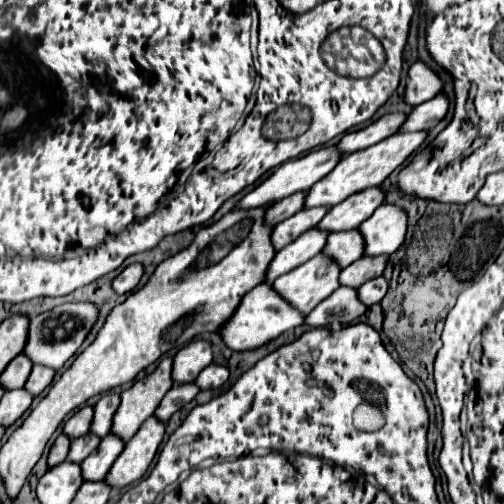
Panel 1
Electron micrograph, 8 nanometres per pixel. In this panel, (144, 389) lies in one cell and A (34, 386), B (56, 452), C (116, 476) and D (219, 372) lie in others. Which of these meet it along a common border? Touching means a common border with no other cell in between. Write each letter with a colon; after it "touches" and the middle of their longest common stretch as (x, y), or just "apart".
A: apart
B: apart
C: touches (139, 427)
D: apart

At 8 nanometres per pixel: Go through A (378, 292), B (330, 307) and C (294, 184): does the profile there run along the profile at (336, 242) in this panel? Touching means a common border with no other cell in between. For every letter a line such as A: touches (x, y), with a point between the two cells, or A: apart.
A: apart
B: apart
C: apart

